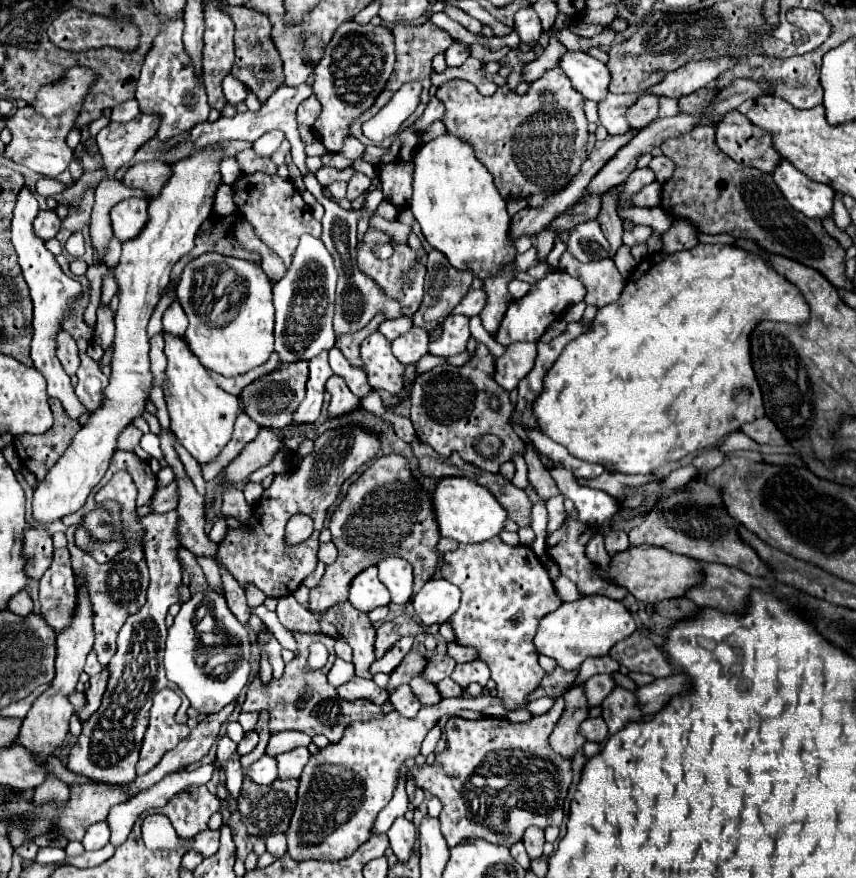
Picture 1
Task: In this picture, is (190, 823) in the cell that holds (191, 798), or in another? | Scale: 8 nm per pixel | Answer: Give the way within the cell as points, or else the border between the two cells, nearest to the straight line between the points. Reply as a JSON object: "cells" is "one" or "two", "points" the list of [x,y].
{"cells":"one","points":[[193,811]]}

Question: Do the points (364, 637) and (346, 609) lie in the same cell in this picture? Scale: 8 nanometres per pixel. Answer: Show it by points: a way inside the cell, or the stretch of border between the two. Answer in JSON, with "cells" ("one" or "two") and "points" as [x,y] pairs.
{"cells":"one","points":[[357,624]]}

